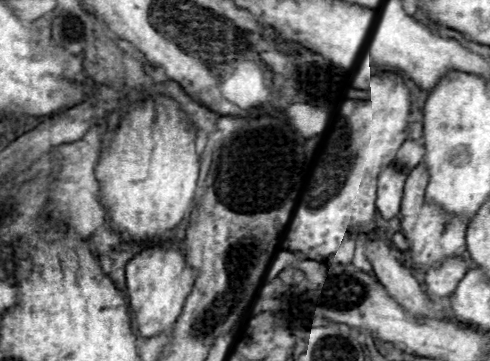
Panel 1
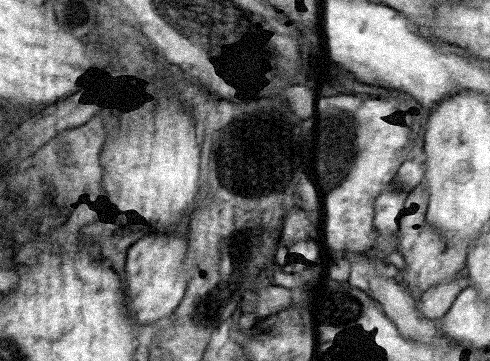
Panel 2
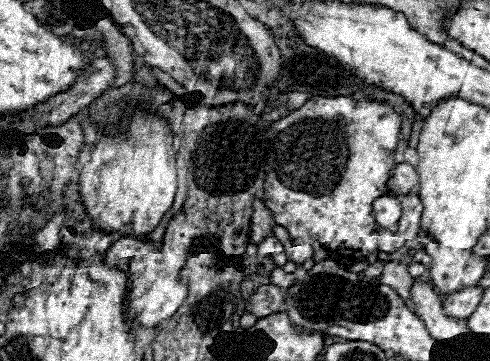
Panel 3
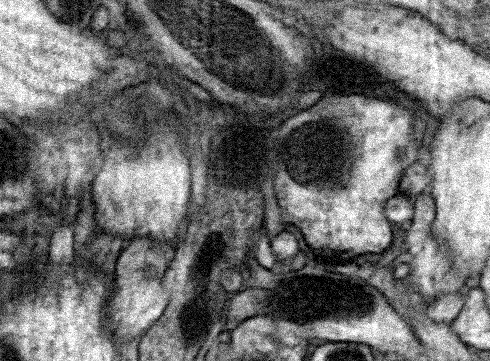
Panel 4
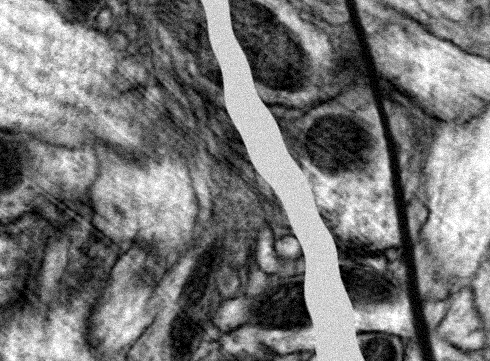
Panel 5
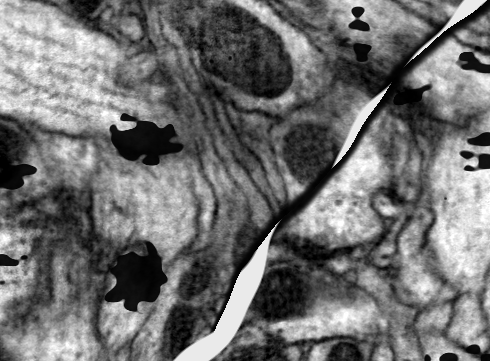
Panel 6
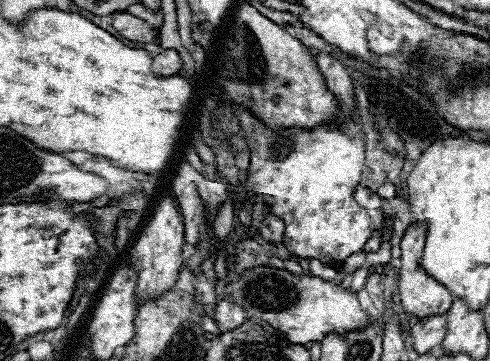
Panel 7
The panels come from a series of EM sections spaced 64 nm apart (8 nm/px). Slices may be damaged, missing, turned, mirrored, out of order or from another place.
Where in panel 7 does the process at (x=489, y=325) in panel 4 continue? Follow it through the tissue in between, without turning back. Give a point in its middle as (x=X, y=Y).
(x=466, y=335)

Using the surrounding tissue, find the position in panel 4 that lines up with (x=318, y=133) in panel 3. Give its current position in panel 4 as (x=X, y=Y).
(x=332, y=132)

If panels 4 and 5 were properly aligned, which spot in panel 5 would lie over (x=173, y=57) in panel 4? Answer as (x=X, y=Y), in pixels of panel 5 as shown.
(x=171, y=61)

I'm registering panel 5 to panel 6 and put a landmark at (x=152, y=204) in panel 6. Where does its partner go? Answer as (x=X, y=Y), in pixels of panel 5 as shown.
(x=155, y=205)

